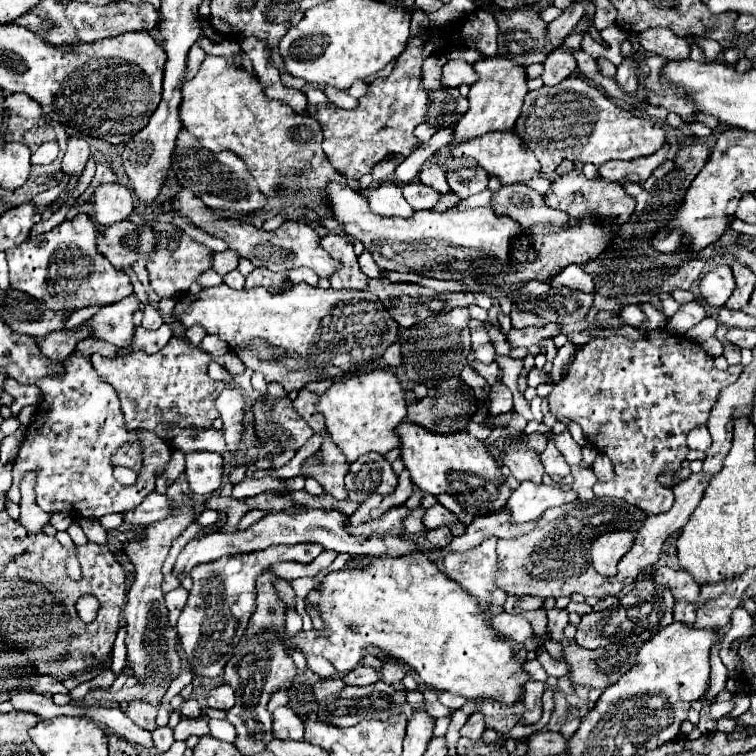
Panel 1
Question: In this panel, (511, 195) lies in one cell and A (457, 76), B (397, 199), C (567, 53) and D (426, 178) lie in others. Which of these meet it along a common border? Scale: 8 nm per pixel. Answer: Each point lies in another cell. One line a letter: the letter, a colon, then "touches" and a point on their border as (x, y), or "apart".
A: apart
B: apart
C: apart
D: apart

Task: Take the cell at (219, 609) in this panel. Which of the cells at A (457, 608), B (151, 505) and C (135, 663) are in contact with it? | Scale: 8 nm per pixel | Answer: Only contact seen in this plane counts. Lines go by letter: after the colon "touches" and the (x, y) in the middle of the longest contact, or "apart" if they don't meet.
A: touches (255, 603)
B: apart
C: touches (177, 633)

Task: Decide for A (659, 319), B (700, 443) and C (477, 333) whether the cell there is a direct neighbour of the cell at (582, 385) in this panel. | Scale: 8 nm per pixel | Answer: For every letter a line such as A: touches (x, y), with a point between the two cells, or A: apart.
A: touches (654, 329)
B: touches (689, 431)
C: apart

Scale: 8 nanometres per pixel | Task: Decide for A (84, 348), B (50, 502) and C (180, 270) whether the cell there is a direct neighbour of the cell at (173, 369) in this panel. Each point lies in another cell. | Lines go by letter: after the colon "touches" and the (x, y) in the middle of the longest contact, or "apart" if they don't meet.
A: touches (101, 355)
B: touches (120, 404)
C: apart

